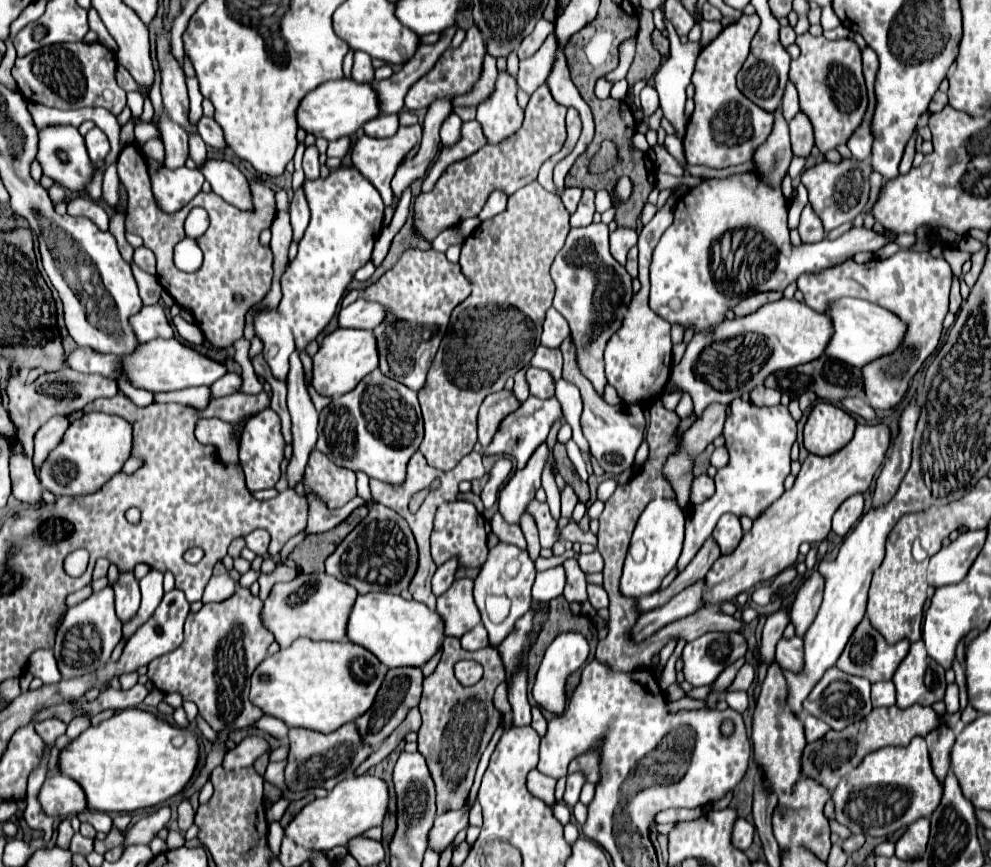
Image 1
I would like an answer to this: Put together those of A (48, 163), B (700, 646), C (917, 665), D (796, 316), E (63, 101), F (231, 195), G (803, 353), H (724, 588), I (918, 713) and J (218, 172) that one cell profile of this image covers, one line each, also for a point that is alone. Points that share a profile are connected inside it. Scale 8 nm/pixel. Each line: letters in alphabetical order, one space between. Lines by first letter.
A
B
C
D G
E
F J
H
I

